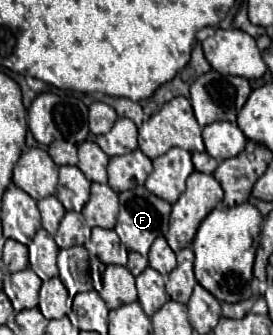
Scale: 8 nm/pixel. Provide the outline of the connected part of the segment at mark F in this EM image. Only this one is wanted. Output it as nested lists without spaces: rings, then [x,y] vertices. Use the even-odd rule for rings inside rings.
[[[135,187],[131,191],[119,193],[119,203],[121,203],[121,211],[117,217],[117,225],[115,231],[121,239],[121,243],[129,249],[129,251],[137,251],[143,257],[149,253],[151,243],[157,237],[167,235],[167,223],[169,223],[169,213],[171,213],[171,205],[163,199],[159,199],[157,195],[149,193],[145,187]]]

